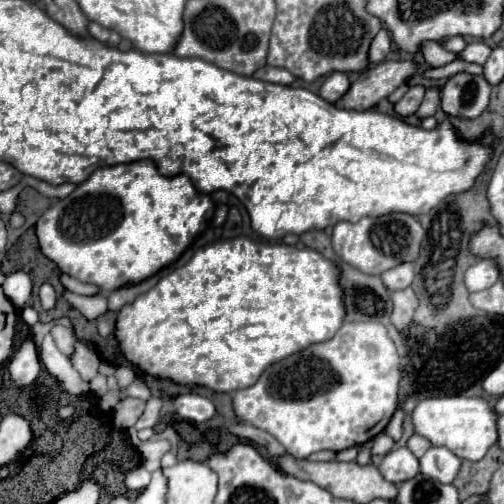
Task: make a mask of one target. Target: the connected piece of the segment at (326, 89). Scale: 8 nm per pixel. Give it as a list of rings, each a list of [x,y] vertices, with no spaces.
[[[333,72],[325,78],[325,82],[321,84],[321,90],[319,90],[319,96],[323,100],[329,100],[329,102],[335,102],[339,100],[349,88],[349,80],[343,72]]]

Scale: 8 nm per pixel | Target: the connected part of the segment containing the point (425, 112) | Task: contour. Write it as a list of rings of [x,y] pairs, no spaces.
[[[429,88],[425,92],[425,98],[423,98],[423,102],[421,102],[421,106],[419,106],[419,110],[417,110],[415,116],[419,120],[425,120],[425,118],[429,118],[429,116],[435,114],[437,106],[439,106],[439,92],[435,88]]]

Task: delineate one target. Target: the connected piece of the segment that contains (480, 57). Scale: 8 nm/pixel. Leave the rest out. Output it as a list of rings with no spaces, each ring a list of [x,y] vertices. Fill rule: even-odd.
[[[473,42],[473,44],[467,44],[467,48],[459,54],[459,58],[465,62],[485,64],[485,60],[489,58],[489,52],[491,52],[491,48],[485,42]]]

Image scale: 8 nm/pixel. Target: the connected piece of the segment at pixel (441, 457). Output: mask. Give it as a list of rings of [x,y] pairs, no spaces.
[[[431,446],[423,456],[421,456],[421,472],[427,474],[427,476],[433,476],[437,478],[439,482],[453,482],[457,472],[459,472],[459,466],[461,466],[461,460],[449,452],[447,448],[435,448]]]

